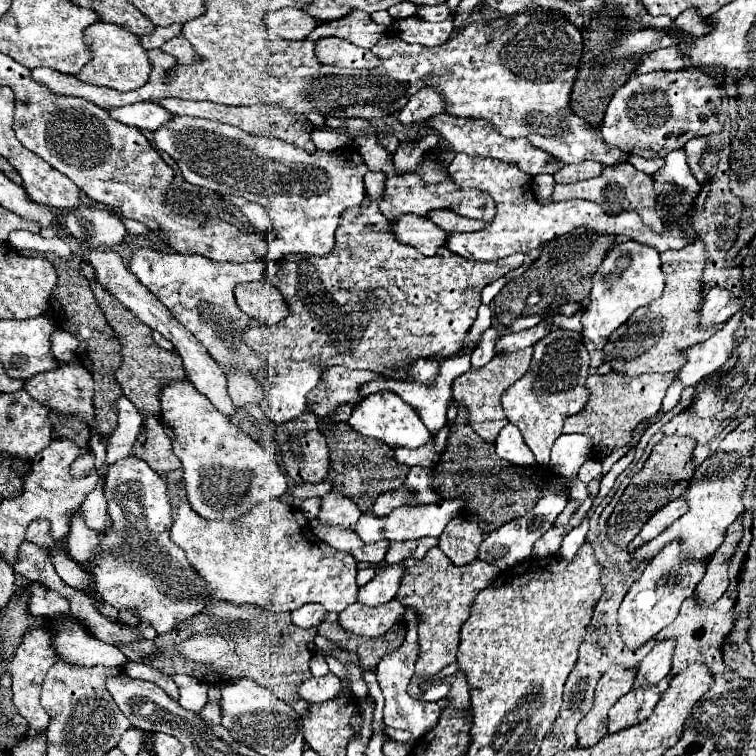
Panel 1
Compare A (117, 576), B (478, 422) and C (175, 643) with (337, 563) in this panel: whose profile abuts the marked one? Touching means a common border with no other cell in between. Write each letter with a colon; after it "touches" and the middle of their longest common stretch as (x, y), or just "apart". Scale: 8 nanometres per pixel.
A: touches (189, 560)
B: apart
C: touches (252, 604)

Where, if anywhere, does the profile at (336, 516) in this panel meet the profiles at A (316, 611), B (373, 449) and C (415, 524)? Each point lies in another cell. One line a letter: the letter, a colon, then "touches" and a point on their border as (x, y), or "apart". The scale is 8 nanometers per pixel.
A: apart
B: touches (350, 498)
C: touches (357, 521)

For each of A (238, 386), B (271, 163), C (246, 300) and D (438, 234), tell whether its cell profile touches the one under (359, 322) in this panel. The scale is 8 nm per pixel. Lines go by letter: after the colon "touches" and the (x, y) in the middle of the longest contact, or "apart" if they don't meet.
A: touches (264, 394)
B: touches (324, 253)
C: touches (285, 301)
D: touches (413, 245)

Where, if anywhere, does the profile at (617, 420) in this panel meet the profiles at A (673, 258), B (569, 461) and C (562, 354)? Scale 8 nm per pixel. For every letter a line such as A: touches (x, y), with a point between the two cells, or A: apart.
A: touches (643, 373)
B: touches (587, 435)
C: touches (583, 408)

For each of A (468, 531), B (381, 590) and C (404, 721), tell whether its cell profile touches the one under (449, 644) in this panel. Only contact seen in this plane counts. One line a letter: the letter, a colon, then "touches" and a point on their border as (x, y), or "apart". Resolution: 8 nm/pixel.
A: touches (451, 559)
B: touches (401, 579)
C: touches (418, 636)

